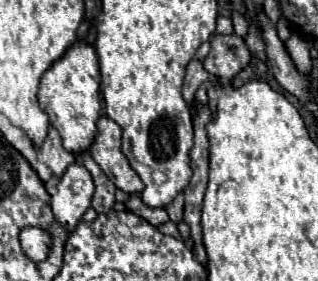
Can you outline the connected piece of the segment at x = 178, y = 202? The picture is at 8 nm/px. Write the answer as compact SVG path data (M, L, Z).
M179 193L167 207L167 213L169 213L169 219L173 223L179 223L183 219L183 193Z

